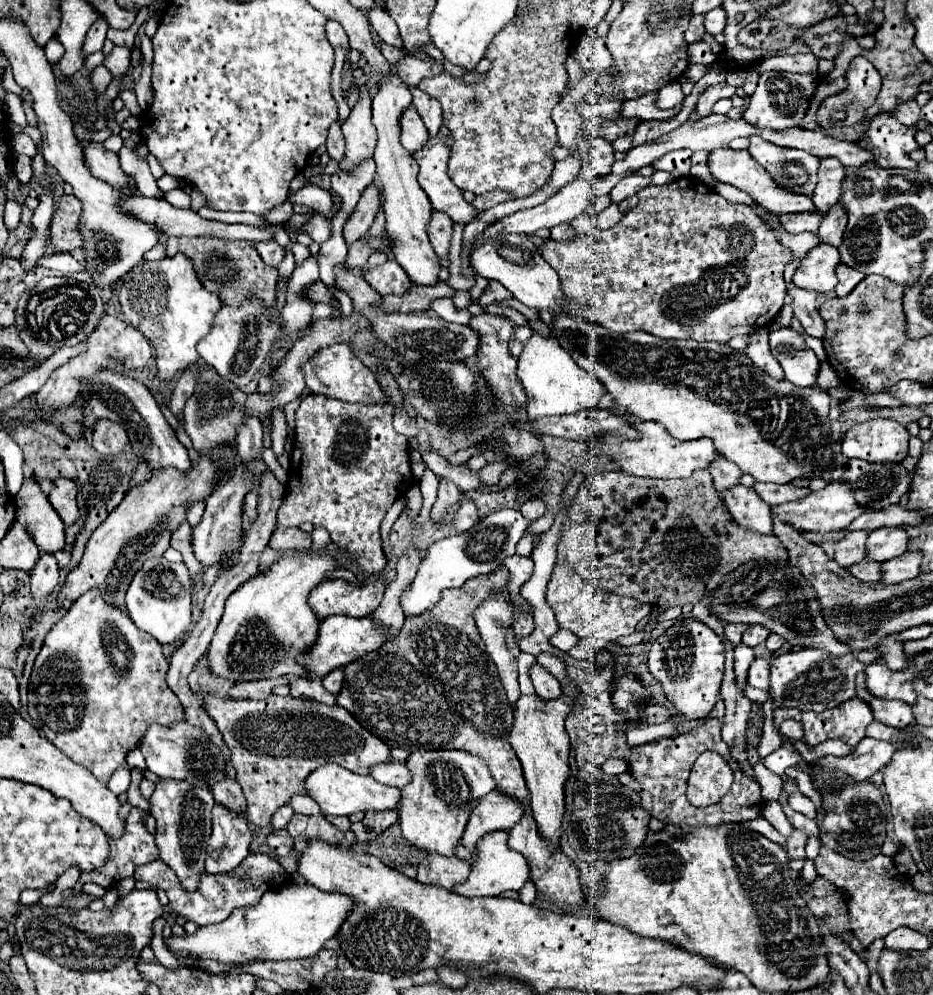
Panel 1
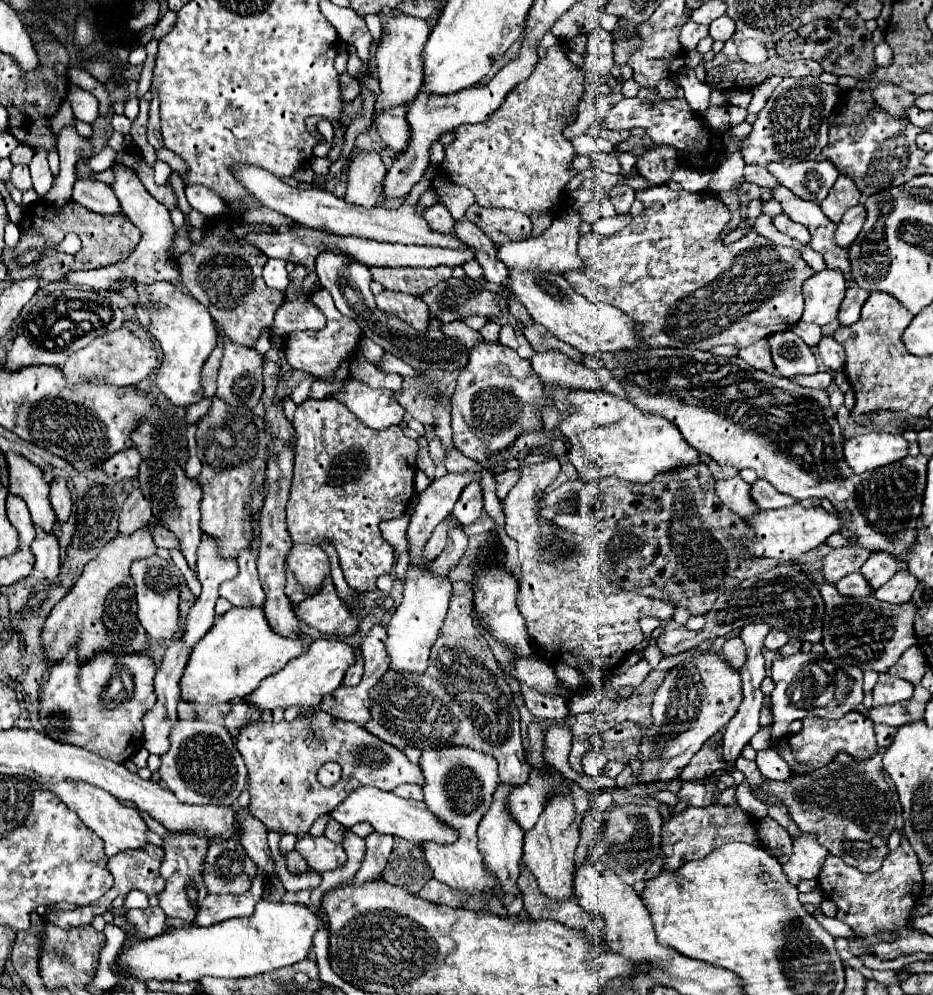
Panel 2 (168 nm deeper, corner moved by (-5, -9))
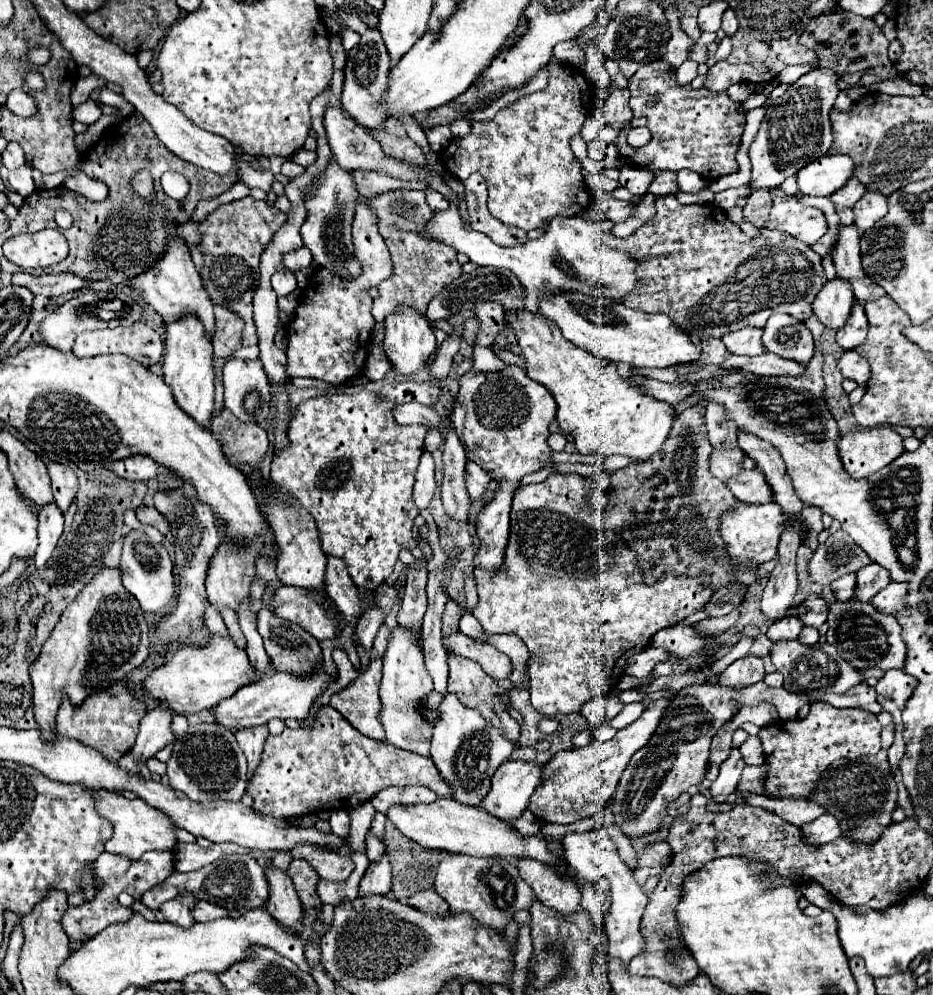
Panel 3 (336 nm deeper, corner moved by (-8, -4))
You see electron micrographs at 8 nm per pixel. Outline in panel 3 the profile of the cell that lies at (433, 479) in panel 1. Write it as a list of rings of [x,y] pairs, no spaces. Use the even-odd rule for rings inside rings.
[[[397,625],[393,629],[393,635],[389,639],[387,651],[383,655],[383,681],[381,681],[381,723],[387,733],[387,743],[407,749],[417,755],[429,757],[429,745],[431,745],[431,725],[419,715],[419,703],[423,695],[427,695],[433,689],[431,675],[425,667],[423,647],[421,641],[415,637],[413,631],[407,631],[407,627]]]

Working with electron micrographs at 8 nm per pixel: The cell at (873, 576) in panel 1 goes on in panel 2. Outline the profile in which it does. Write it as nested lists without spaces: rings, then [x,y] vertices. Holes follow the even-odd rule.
[[[860,572],[848,574],[844,580],[838,580],[838,582],[836,582],[836,588],[838,588],[838,592],[844,594],[844,596],[858,596],[858,598],[860,598],[860,596],[872,594],[870,584],[866,582],[866,578],[864,578]]]

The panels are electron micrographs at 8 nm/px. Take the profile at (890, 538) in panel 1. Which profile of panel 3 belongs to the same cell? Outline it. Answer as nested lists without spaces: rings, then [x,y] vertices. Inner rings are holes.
[[[869,563],[867,567],[857,571],[857,591],[853,599],[869,601],[873,595],[877,595],[887,583],[891,581],[889,571],[883,569],[879,563]]]

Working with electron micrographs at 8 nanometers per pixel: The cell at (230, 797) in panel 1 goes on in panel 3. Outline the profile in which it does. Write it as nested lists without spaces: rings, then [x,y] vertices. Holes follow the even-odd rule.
[[[267,859],[265,863],[265,875],[269,881],[269,899],[265,901],[265,909],[271,915],[275,915],[279,923],[285,923],[285,927],[291,927],[291,931],[303,931],[303,925],[299,923],[303,909],[289,875],[273,867],[271,859]]]

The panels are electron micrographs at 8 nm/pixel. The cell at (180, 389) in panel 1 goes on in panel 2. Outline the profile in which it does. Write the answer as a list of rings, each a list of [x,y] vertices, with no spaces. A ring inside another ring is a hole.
[[[218,332],[218,346],[214,348],[214,352],[208,356],[204,368],[202,368],[202,386],[204,386],[204,396],[210,398],[212,394],[216,394],[216,376],[218,376],[218,364],[222,360],[222,334]]]

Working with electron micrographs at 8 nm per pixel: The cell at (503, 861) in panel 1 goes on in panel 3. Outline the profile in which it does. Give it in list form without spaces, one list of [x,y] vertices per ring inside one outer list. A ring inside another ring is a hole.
[[[511,759],[495,771],[491,779],[491,791],[483,799],[481,807],[489,815],[513,825],[513,821],[519,819],[527,809],[529,797],[539,781],[541,767],[537,763]]]

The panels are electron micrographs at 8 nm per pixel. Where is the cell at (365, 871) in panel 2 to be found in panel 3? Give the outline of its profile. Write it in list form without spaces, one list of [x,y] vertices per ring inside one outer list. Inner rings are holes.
[[[383,853],[381,859],[371,863],[369,869],[365,871],[359,885],[359,897],[369,893],[387,895],[389,891],[391,891],[391,863],[387,859],[387,853]]]

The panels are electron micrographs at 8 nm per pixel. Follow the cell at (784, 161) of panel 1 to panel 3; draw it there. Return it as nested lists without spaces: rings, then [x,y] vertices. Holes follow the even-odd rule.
[[[823,155],[799,169],[795,179],[805,195],[831,195],[853,175],[853,163],[847,155]]]

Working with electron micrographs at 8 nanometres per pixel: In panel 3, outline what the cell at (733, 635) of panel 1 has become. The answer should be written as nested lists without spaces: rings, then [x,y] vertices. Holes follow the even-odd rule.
[[[745,655],[737,661],[733,661],[721,675],[719,681],[723,681],[727,687],[747,687],[765,677],[763,661],[755,655]]]

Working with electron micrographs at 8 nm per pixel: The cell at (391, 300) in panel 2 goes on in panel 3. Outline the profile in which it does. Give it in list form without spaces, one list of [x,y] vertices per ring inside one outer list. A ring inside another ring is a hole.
[[[397,307],[395,313],[387,315],[385,319],[385,353],[389,357],[389,361],[393,363],[393,369],[397,375],[409,375],[413,371],[417,371],[435,351],[435,335],[433,335],[433,327],[429,325],[427,317],[421,315],[419,311],[415,311],[413,307]]]

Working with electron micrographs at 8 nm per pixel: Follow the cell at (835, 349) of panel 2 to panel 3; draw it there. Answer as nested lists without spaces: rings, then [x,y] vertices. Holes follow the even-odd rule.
[[[843,351],[841,359],[839,359],[839,369],[843,373],[843,377],[857,381],[859,385],[867,385],[869,379],[869,363],[855,351]]]

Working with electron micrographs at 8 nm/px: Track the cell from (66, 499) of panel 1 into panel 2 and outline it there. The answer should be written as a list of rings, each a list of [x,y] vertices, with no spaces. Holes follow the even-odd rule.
[[[54,478],[50,482],[50,504],[56,512],[56,518],[60,522],[66,522],[72,512],[72,496],[68,490],[68,480],[66,478]]]

